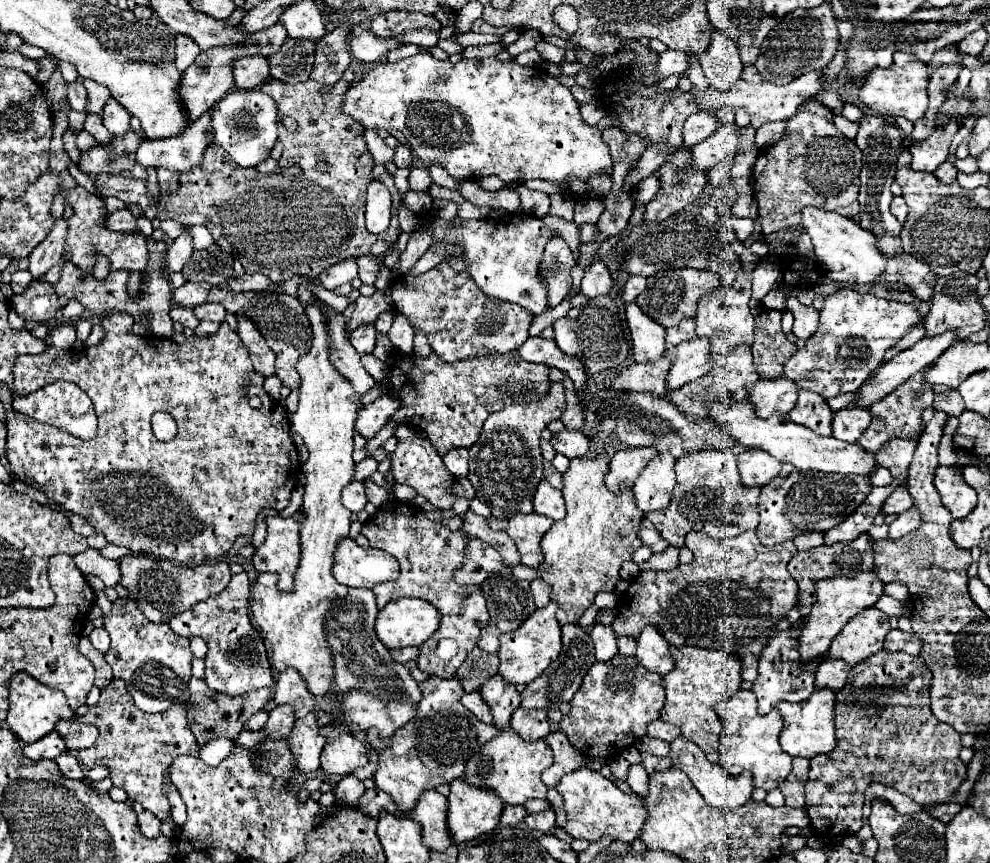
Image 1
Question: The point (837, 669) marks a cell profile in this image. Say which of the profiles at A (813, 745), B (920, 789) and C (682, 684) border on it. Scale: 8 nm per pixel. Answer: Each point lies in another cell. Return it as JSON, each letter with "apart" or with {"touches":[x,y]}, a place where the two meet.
{"A":{"touches":[826,687]},"B":{"touches":[845,681]},"C":"apart"}

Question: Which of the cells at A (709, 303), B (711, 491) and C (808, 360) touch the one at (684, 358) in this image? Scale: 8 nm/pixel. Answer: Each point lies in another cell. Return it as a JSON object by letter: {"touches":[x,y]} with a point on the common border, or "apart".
{"A":{"touches":[708,339]},"B":"apart","C":"apart"}

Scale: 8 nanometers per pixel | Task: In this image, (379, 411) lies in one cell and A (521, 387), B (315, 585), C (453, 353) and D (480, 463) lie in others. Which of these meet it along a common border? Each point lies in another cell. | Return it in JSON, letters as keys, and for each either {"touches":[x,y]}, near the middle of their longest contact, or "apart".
{"A":{"touches":[397,401]},"B":{"touches":[355,419]},"C":"apart","D":"apart"}

